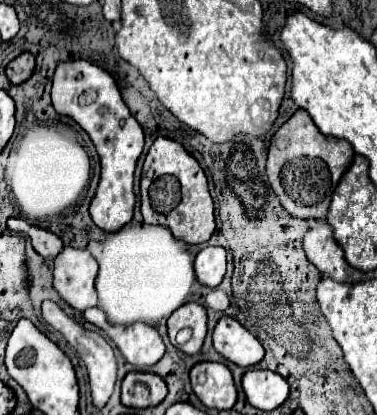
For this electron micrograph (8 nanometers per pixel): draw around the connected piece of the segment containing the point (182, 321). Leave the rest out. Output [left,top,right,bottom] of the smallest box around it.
[167,302,207,354]

